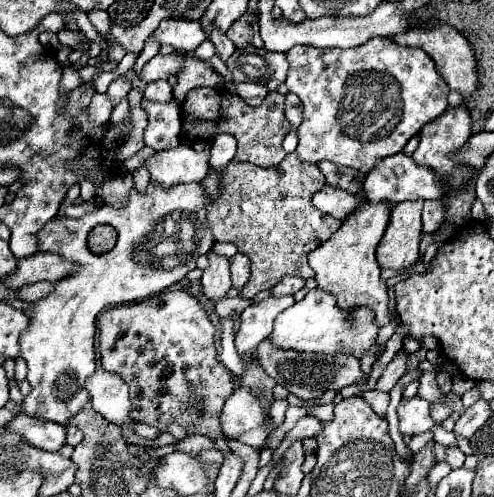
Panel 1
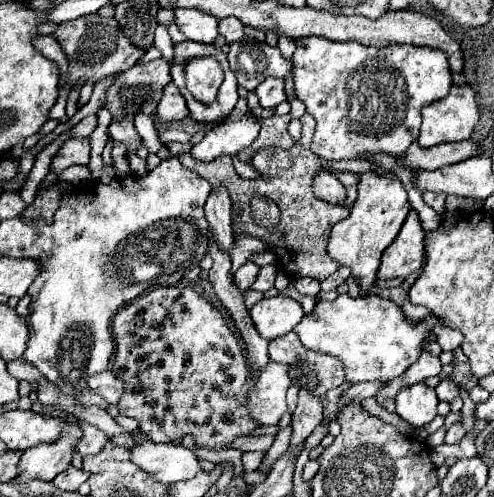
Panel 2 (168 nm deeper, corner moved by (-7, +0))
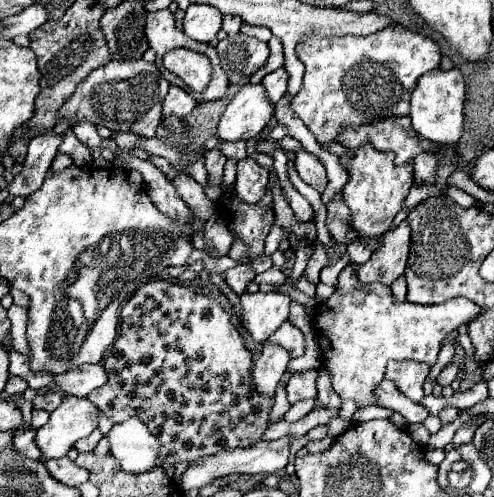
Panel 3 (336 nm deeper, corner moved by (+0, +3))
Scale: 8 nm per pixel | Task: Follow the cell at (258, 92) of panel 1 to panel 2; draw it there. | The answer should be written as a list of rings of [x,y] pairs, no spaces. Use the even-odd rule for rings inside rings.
[[[265,79],[257,89],[255,89],[261,107],[265,109],[273,109],[277,107],[281,101],[287,99],[285,89],[283,89],[283,79]]]

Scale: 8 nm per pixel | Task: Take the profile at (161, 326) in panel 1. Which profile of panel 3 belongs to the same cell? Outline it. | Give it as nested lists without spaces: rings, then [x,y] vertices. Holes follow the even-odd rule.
[[[154,280],[136,290],[120,312],[120,324],[116,340],[112,342],[104,360],[108,382],[88,396],[114,424],[124,422],[130,416],[140,418],[150,432],[160,440],[164,448],[164,466],[176,466],[212,456],[224,448],[248,448],[262,440],[264,430],[272,424],[270,410],[274,398],[260,396],[252,388],[250,368],[252,354],[246,350],[244,340],[232,324],[228,312],[216,302],[194,290]]]

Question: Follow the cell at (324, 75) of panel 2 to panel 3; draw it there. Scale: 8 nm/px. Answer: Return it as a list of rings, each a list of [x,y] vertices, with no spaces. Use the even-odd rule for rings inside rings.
[[[392,26],[392,28],[384,28],[376,34],[370,34],[370,36],[342,36],[342,38],[304,38],[300,44],[298,44],[298,58],[304,62],[306,66],[306,72],[304,72],[304,84],[302,84],[302,90],[292,98],[290,102],[290,108],[294,110],[296,116],[302,118],[302,122],[306,124],[306,128],[314,134],[314,138],[320,142],[320,144],[330,144],[336,140],[336,136],[342,132],[344,126],[360,126],[364,122],[376,122],[380,118],[386,118],[386,116],[406,116],[410,112],[410,94],[418,82],[418,78],[430,70],[436,70],[440,68],[440,50],[438,50],[438,44],[422,34],[416,34],[416,32],[410,32],[402,26]]]

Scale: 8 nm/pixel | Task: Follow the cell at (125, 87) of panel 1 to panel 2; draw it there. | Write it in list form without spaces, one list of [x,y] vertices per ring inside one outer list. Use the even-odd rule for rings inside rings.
[[[123,115],[123,117],[115,117],[109,125],[109,137],[123,141],[127,145],[129,151],[137,151],[141,137],[133,127],[133,117],[131,115]]]

